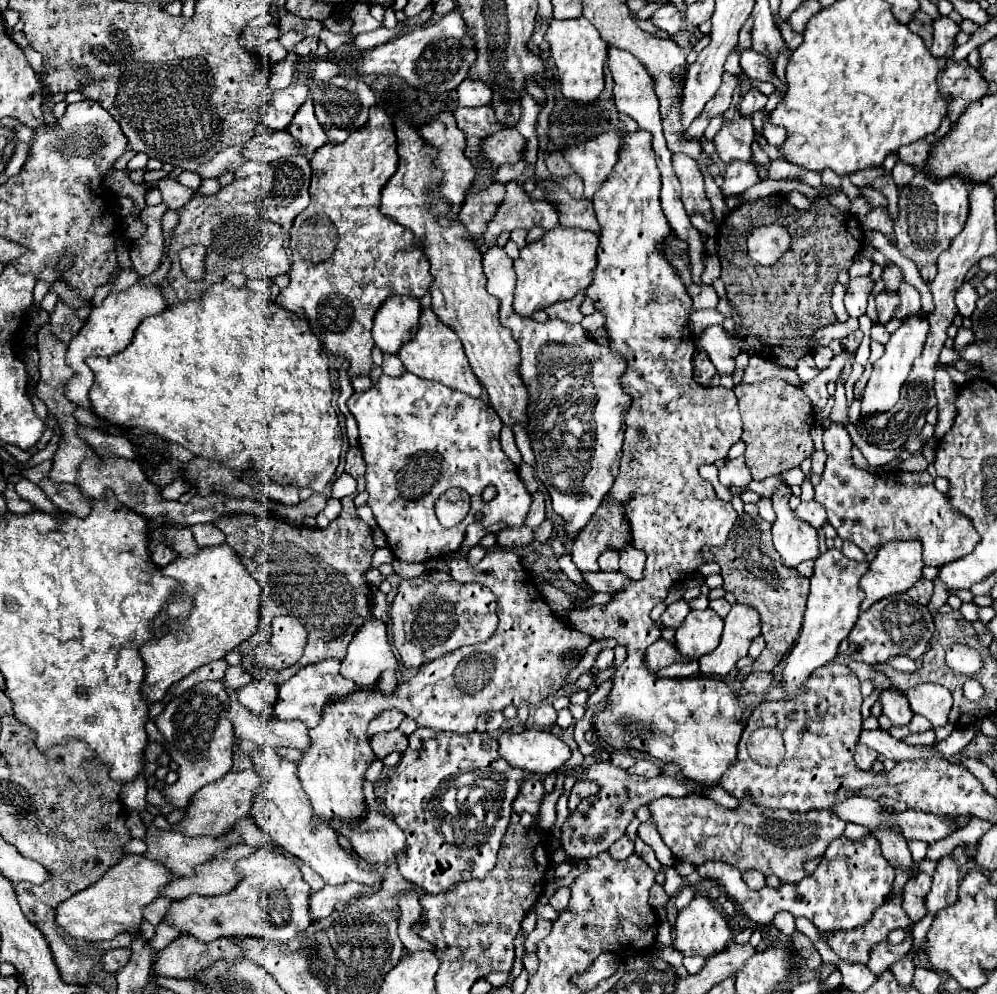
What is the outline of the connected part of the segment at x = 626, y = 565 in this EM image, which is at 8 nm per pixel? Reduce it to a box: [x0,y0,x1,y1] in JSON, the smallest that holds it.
[620,546,646,580]

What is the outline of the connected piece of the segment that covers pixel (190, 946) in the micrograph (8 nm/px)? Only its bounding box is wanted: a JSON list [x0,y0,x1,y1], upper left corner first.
[154,936,242,978]

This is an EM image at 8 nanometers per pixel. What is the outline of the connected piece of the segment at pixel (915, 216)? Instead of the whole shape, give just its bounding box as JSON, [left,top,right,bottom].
[894,170,970,284]

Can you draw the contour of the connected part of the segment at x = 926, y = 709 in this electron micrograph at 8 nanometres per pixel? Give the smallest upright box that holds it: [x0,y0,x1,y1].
[908,684,952,726]

